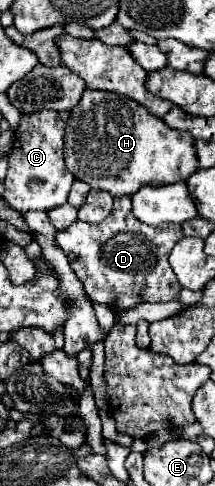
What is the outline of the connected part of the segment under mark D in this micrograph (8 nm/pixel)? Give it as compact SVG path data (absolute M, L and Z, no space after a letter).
M116 197L111 213L107 215L107 219L103 223L93 225L93 223L85 223L85 221L75 221L71 227L55 233L55 243L67 255L69 265L75 271L75 275L79 277L79 281L83 283L89 299L95 303L101 303L105 307L115 305L115 309L111 309L111 311L115 315L119 315L121 311L127 311L141 303L167 303L167 301L175 301L179 297L181 285L177 283L177 277L173 275L173 269L169 265L169 253L181 237L183 237L181 225L173 227L173 225L165 223L161 227L149 227L133 217L129 197Z

